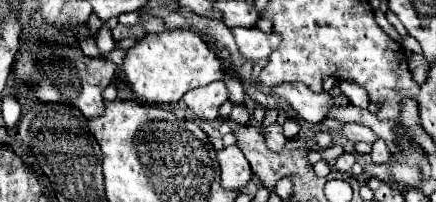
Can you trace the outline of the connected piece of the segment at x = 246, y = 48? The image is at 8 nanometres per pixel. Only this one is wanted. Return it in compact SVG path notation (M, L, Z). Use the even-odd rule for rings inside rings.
M235 27L231 29L231 33L235 35L239 51L253 63L257 63L263 57L269 57L281 43L281 37L277 33L263 33L259 29Z

